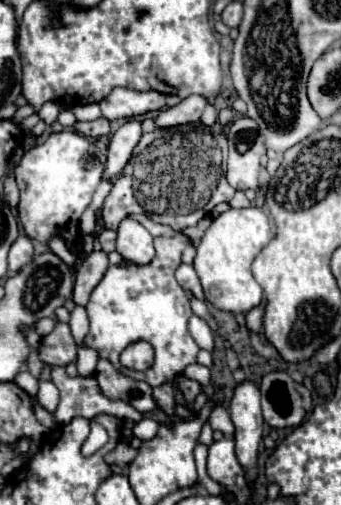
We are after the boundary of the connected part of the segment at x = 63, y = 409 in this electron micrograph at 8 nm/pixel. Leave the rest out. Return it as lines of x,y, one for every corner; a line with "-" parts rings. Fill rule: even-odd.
53,367
51,381
61,391
61,401
55,411
55,419
61,425
69,423
77,415
93,419
99,413
107,413
119,419
133,419
133,421
141,421
143,417
131,405
121,401
111,401
105,395
101,395
101,389
97,387
97,381
93,377
83,379
77,375
71,379
63,367

